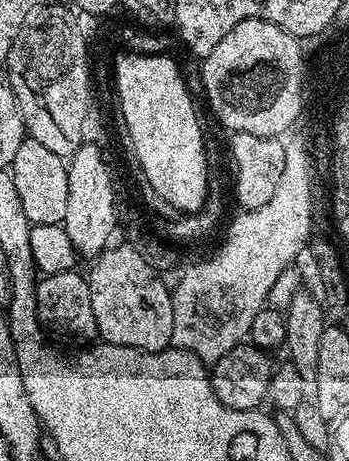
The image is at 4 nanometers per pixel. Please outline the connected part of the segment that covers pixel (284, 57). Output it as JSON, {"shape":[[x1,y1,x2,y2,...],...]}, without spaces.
{"shape":[[261,19,238,21,238,25,234,25,234,29,230,29,230,33,226,33,226,37,222,37,222,41,218,41,218,45,214,45,214,49,209,55,203,56,202,63,204,63,204,68,200,71,201,77,204,78,204,91,208,94,208,103,212,106,213,113,220,118,221,125,229,127,229,132,232,133,241,131,242,133,250,133,251,135,283,136,287,132,288,123,291,123,293,115,296,115,297,107,300,104,300,83,306,79,304,55,300,52,300,47,302,47,301,40,297,39,295,35,286,33,286,29,282,29,270,21,262,21]]}

